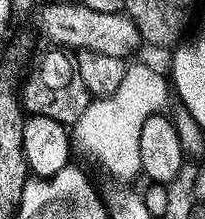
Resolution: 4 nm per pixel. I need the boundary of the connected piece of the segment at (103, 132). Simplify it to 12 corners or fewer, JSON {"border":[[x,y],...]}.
{"border":[[152,66],[89,101],[74,142],[116,178],[141,173],[138,136],[170,98]]}

